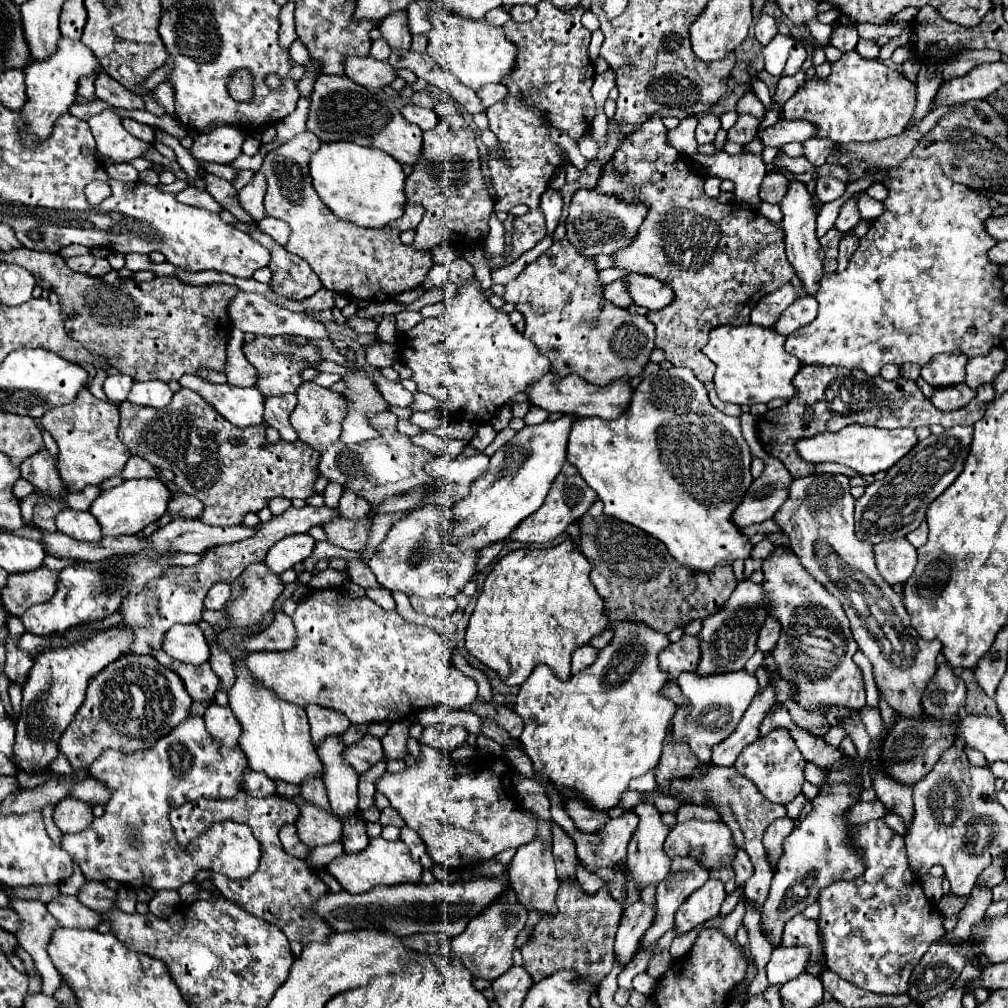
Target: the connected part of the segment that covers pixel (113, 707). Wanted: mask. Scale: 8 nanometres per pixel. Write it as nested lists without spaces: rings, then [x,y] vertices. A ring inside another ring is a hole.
[[[123,655],[89,681],[85,703],[61,735],[59,749],[73,769],[85,769],[107,749],[135,753],[153,747],[161,737],[183,723],[189,713],[191,697],[171,669],[159,665],[155,657]]]

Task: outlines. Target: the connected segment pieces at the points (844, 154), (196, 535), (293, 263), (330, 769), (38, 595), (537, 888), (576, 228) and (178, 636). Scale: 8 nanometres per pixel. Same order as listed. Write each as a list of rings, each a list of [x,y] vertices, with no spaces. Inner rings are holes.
[[[935,109],[931,111],[915,129],[901,133],[897,137],[887,137],[883,141],[873,141],[873,143],[847,143],[847,145],[837,145],[831,155],[827,157],[827,163],[833,165],[847,165],[853,161],[865,161],[867,167],[875,165],[877,169],[891,169],[899,167],[915,147],[915,141],[923,133],[935,127],[935,121],[943,117],[947,109]]]
[[[175,517],[169,525],[161,527],[153,533],[153,537],[147,537],[155,545],[155,549],[179,549],[181,553],[205,553],[207,549],[237,543],[243,539],[249,539],[257,533],[257,527],[247,525],[231,525],[231,527],[213,527],[205,525],[199,519],[187,519],[187,517]]]
[[[261,231],[251,233],[251,237],[271,251],[271,265],[269,265],[269,269],[273,271],[271,287],[279,295],[301,301],[321,289],[319,277],[313,273],[313,269],[303,257],[289,253],[285,247],[281,247],[277,241],[273,241]]]
[[[337,735],[327,737],[319,747],[317,755],[323,763],[323,781],[327,785],[327,795],[329,795],[329,805],[333,815],[339,819],[351,817],[359,811],[359,801],[357,801],[357,773],[349,767],[343,765],[343,749],[345,745],[339,741]]]
[[[45,565],[35,571],[13,573],[9,575],[5,589],[1,591],[3,605],[11,615],[21,617],[31,605],[49,601],[57,591],[57,583],[59,573],[47,569]]]
[[[535,815],[535,823],[537,823],[535,839],[517,849],[513,861],[507,867],[507,873],[509,873],[511,887],[517,891],[519,901],[523,901],[523,905],[527,905],[527,909],[537,909],[539,913],[553,915],[559,877],[555,873],[555,859],[551,853],[551,829],[549,829],[549,823],[537,815]]]
[[[579,189],[569,203],[569,215],[565,221],[567,239],[585,257],[593,257],[599,253],[611,255],[615,253],[615,249],[621,249],[623,245],[627,245],[627,241],[631,241],[631,237],[635,237],[635,229],[639,229],[639,225],[643,223],[645,213],[647,209],[643,209],[643,205],[627,205],[617,197],[601,195],[593,189]]]
[[[173,625],[163,639],[163,651],[189,665],[201,665],[209,659],[209,647],[197,625]]]

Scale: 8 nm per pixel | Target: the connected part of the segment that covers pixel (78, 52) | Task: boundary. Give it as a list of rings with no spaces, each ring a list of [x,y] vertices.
[[[61,37],[59,45],[55,49],[55,53],[51,53],[45,59],[37,59],[35,63],[31,63],[23,73],[25,73],[25,85],[27,85],[27,103],[23,105],[21,113],[23,113],[23,121],[27,125],[25,131],[25,145],[37,145],[43,137],[49,137],[51,127],[55,123],[55,119],[67,109],[71,103],[75,103],[77,97],[77,81],[83,75],[93,75],[101,69],[99,59],[95,57],[95,53],[85,47],[81,41],[69,39],[69,37]]]

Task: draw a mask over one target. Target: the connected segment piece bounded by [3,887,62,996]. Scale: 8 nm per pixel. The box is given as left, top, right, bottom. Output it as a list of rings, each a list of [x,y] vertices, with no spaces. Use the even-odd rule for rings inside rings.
[[[3,887],[3,889],[7,891],[7,895],[11,899],[11,907],[23,919],[23,927],[15,935],[17,943],[33,957],[39,973],[43,973],[41,992],[47,996],[53,996],[62,984],[62,978],[47,955],[47,943],[51,939],[53,929],[57,929],[59,923],[55,921],[55,917],[51,917],[51,913],[47,913],[45,903],[13,899],[11,889],[9,887]]]

